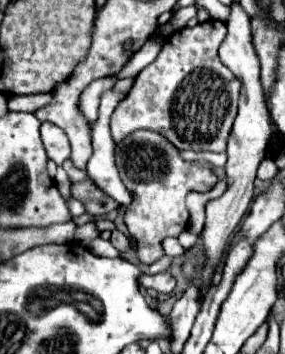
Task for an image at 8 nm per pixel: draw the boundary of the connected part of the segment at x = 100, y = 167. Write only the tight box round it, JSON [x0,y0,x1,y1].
[86,89,132,207]

